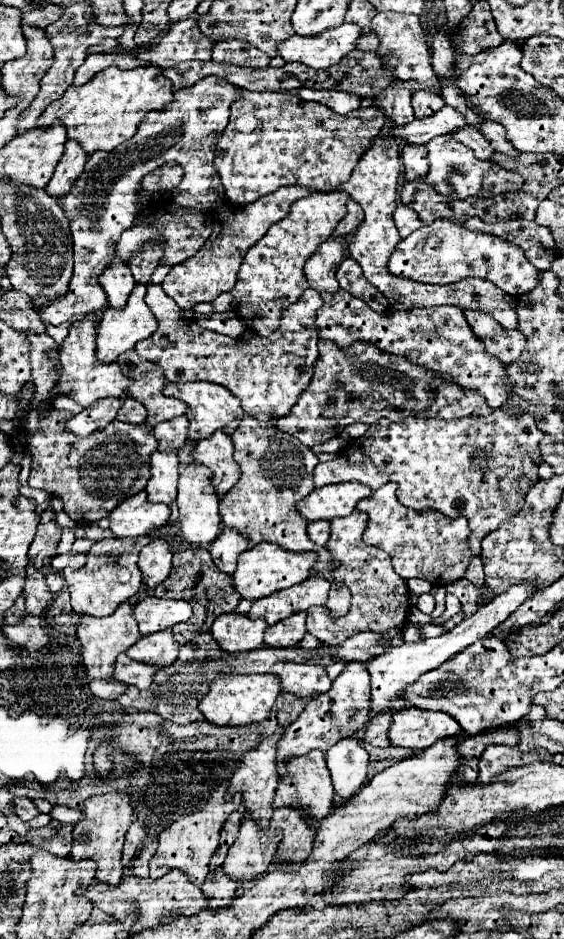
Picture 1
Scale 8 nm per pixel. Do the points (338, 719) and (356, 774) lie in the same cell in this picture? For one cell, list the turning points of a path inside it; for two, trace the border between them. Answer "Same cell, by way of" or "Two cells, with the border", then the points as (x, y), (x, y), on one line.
Two cells, with the border (325, 753), (332, 746), (334, 746), (334, 744), (337, 744), (344, 738), (350, 738), (351, 735), (357, 734), (359, 731), (363, 731)

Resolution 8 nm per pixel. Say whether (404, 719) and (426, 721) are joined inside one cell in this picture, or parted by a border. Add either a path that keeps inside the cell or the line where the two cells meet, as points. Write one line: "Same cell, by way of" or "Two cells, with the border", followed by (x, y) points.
Same cell, by way of (415, 721)

